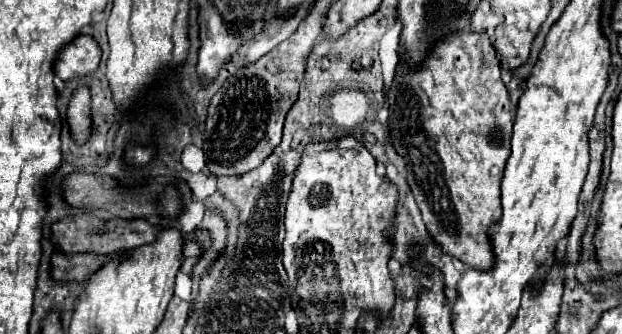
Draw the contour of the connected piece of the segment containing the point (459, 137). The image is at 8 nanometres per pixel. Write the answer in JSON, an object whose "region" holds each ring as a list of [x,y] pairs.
{"region":[[[467,33],[447,39],[431,63],[419,71],[419,75],[407,75],[403,63],[399,63],[401,75],[393,79],[389,89],[389,129],[397,153],[407,163],[407,181],[415,195],[415,201],[423,213],[423,221],[433,241],[443,253],[459,259],[463,265],[493,271],[495,253],[489,237],[489,229],[501,219],[499,185],[509,157],[509,139],[513,117],[509,113],[509,93],[501,81],[501,65],[487,33]]]}

